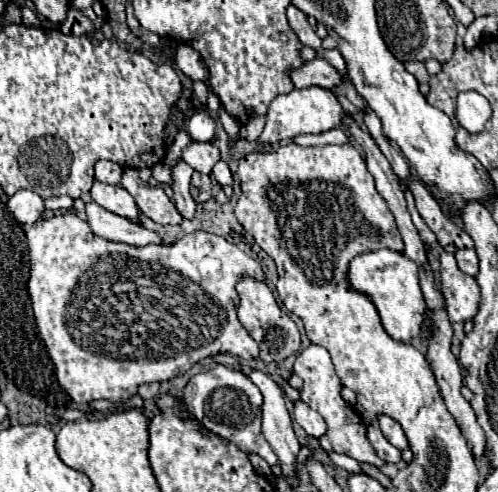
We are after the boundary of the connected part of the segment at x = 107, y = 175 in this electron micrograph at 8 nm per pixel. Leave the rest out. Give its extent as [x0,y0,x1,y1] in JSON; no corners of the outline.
[96,161,122,185]

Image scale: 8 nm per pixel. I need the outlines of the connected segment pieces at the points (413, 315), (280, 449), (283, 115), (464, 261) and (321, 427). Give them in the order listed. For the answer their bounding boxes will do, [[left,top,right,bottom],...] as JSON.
[[348,249,426,343],[248,369,300,475],[258,87,348,147],[456,249,478,277],[294,401,326,439]]

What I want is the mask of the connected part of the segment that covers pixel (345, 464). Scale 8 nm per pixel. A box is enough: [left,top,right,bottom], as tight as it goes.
[330,453,362,473]

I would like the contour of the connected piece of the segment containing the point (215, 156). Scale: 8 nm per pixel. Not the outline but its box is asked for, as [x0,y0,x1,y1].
[182,141,220,175]

